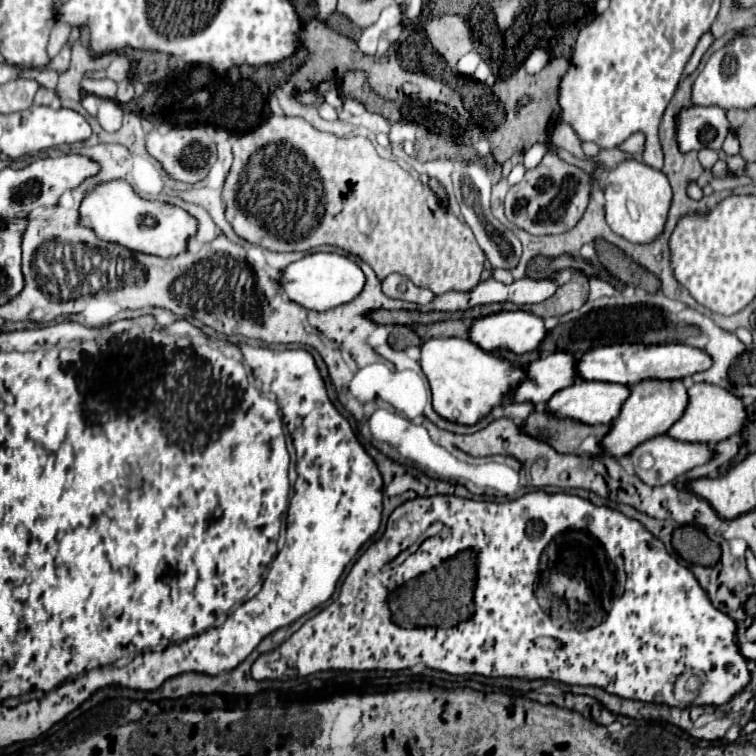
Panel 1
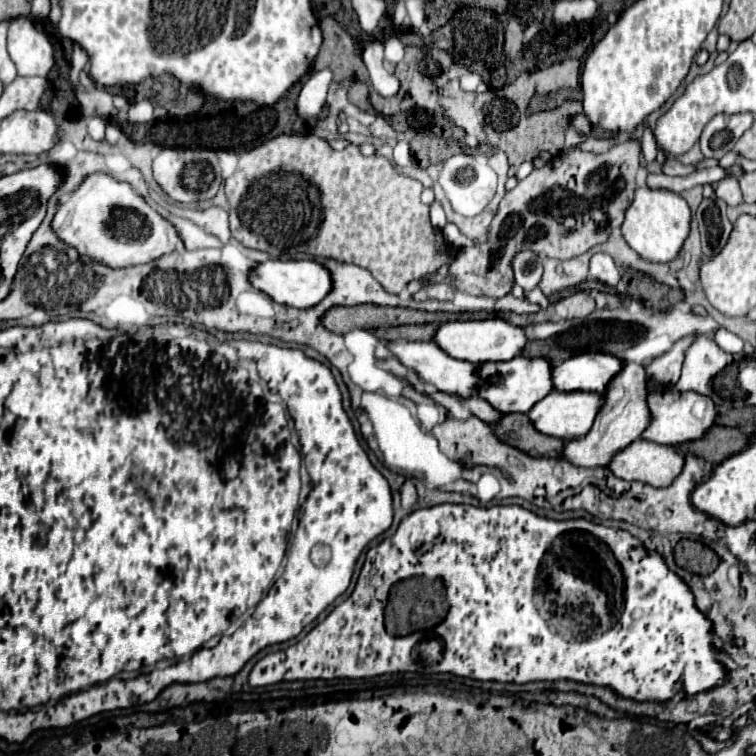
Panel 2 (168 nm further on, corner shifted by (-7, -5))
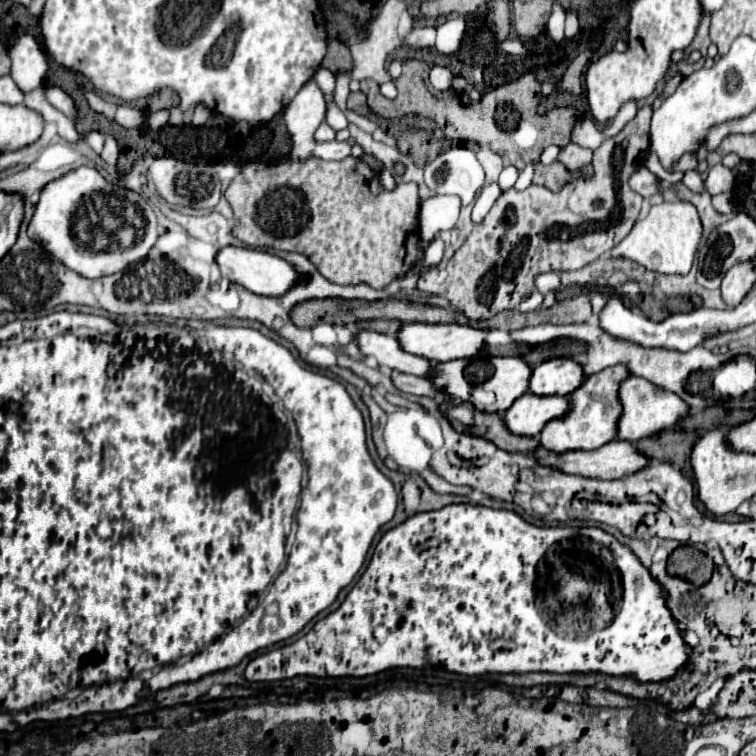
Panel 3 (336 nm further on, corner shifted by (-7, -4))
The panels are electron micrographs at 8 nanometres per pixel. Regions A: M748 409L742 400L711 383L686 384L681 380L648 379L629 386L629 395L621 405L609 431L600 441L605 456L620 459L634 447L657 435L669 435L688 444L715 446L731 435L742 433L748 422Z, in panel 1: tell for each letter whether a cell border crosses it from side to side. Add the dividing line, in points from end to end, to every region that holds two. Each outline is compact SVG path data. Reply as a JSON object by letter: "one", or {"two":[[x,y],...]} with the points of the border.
{"A":{"two":[[686,384],[687,403],[680,416],[665,431],[666,434]]}}

